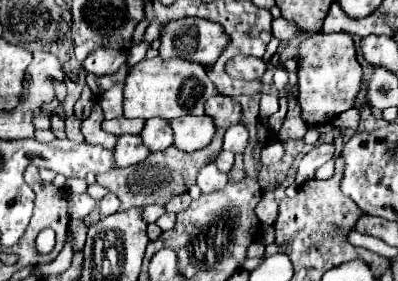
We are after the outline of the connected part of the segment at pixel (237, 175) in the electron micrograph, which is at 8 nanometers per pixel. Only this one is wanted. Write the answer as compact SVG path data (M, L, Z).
M235 154L235 163L232 170L228 173L229 183L238 183L244 178L244 164L242 154Z

